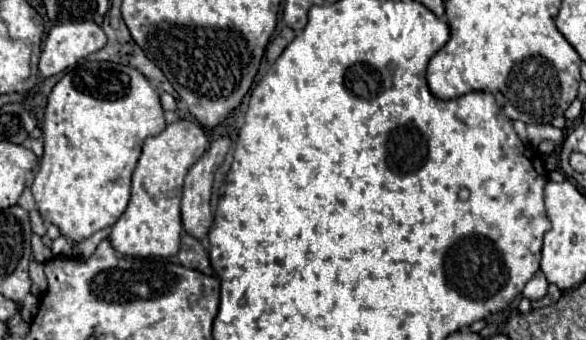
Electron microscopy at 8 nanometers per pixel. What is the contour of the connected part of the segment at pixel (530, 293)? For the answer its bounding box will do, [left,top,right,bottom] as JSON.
[522,274,540,300]

